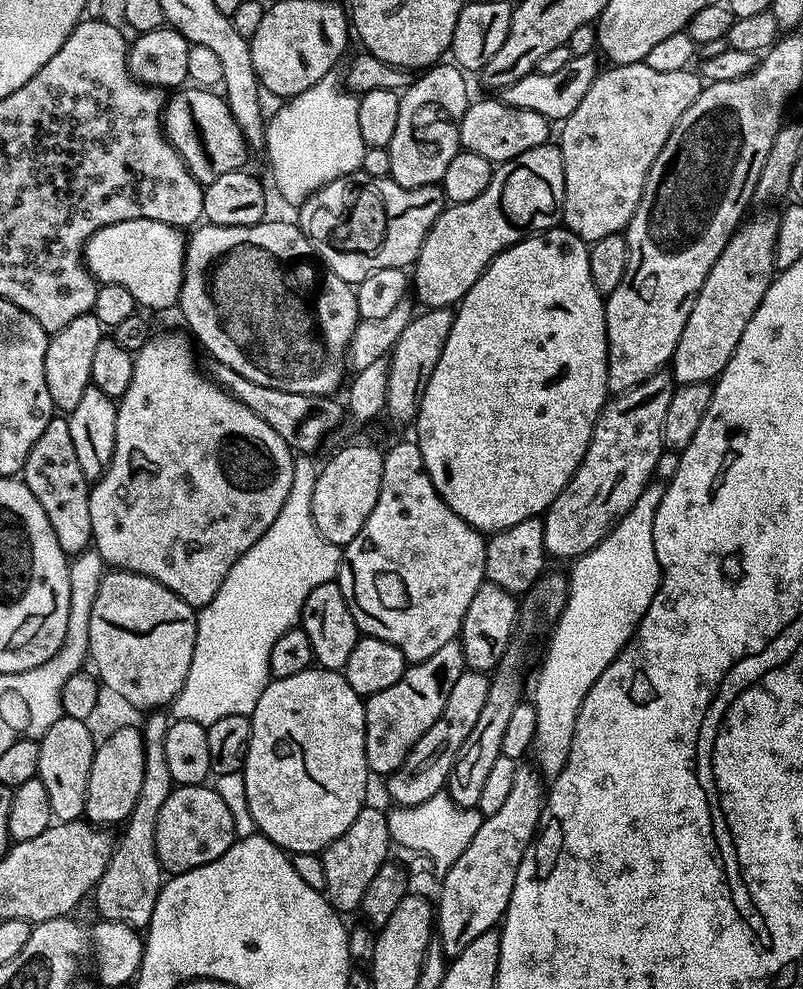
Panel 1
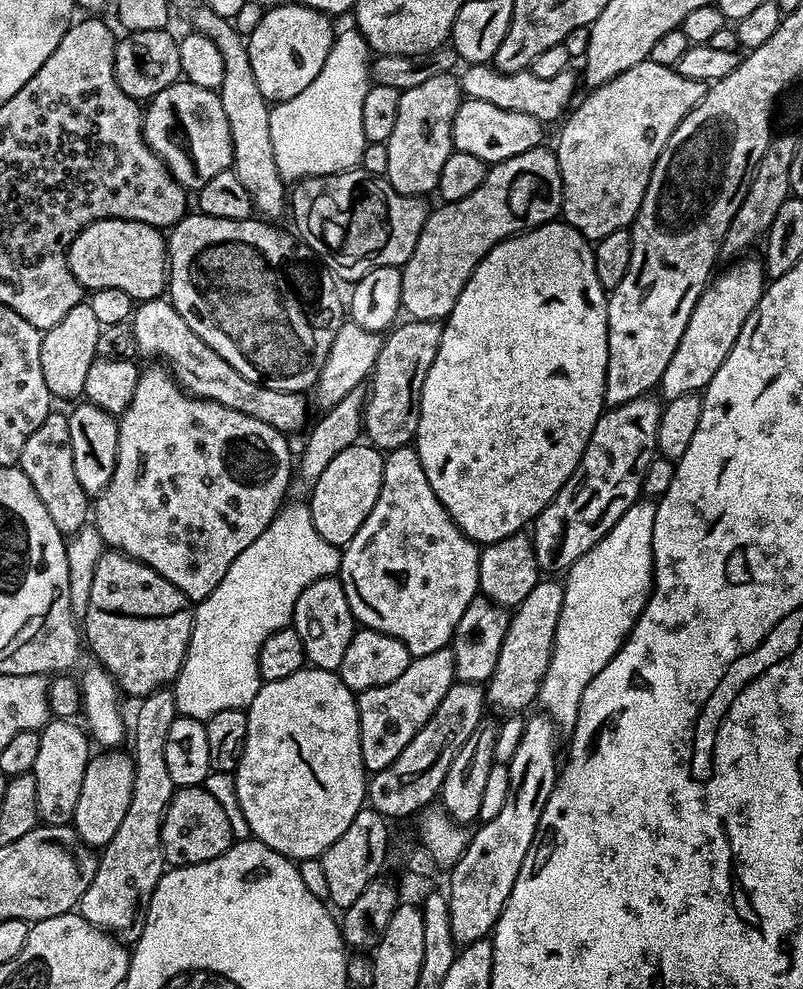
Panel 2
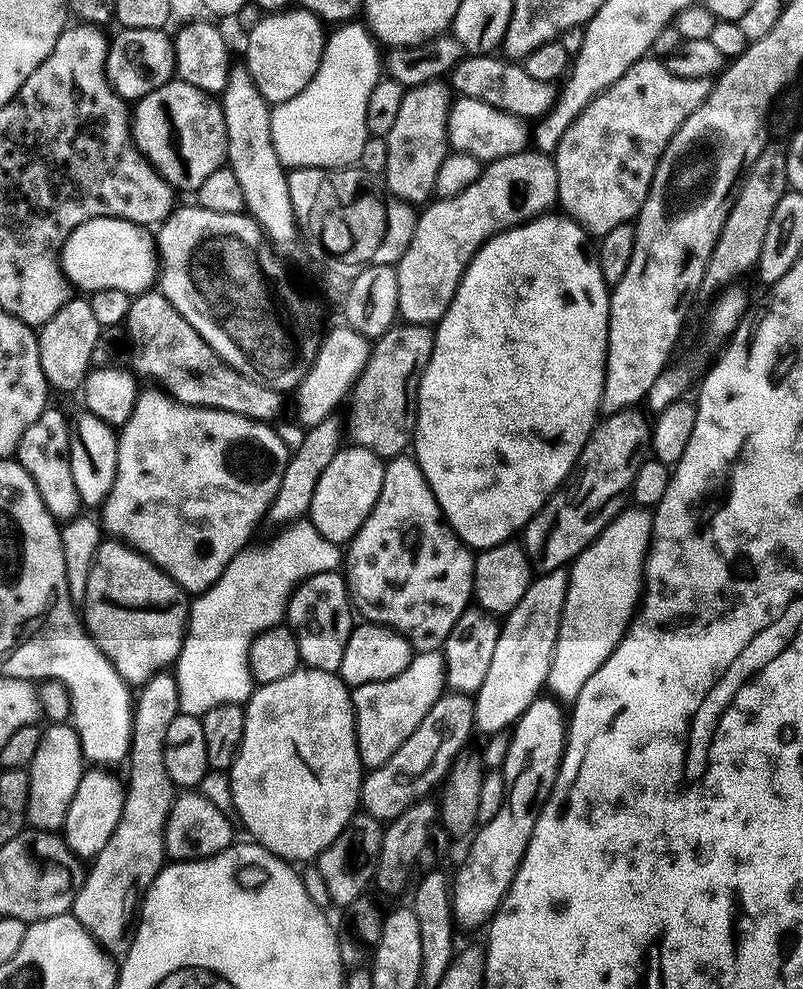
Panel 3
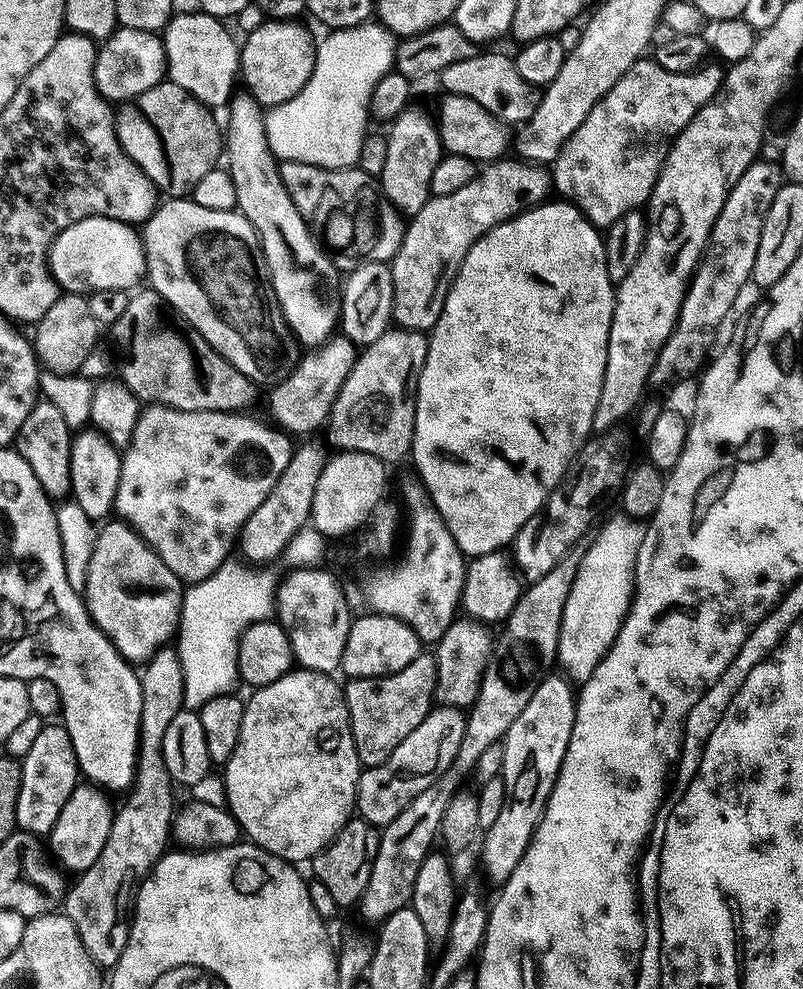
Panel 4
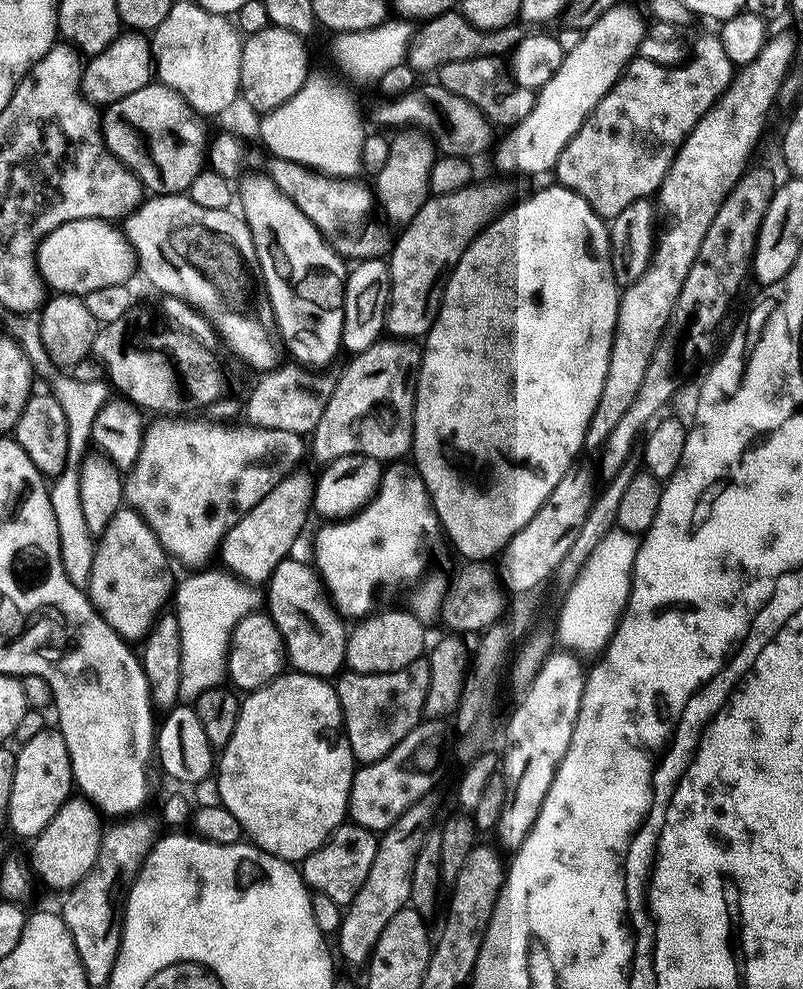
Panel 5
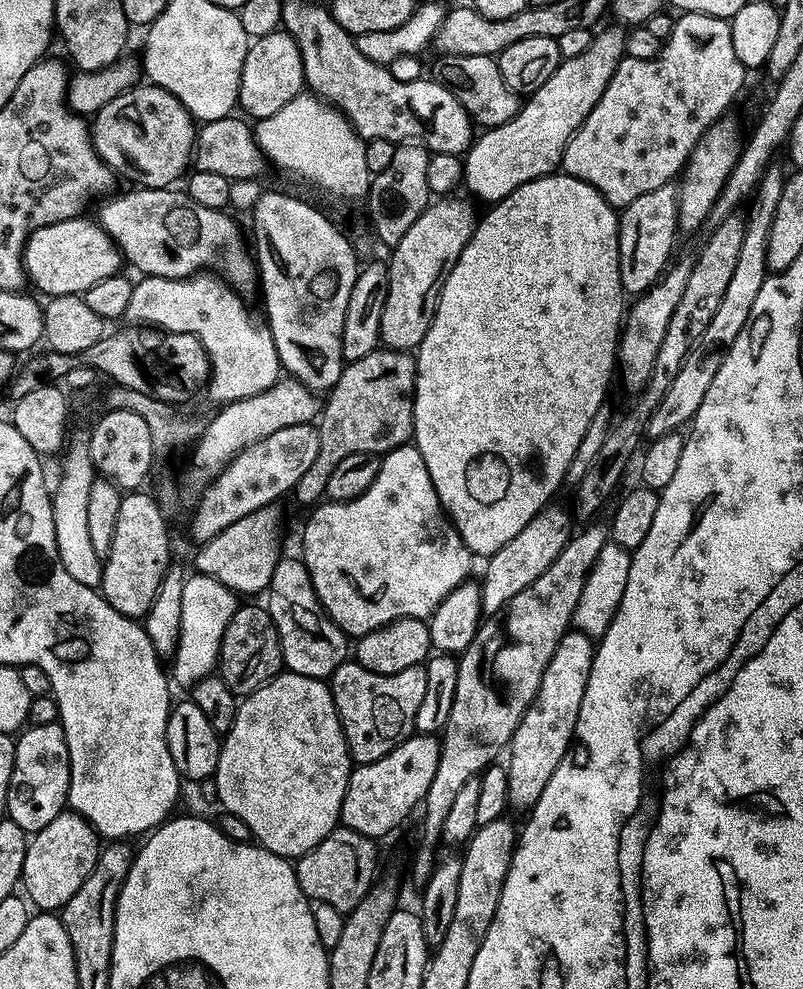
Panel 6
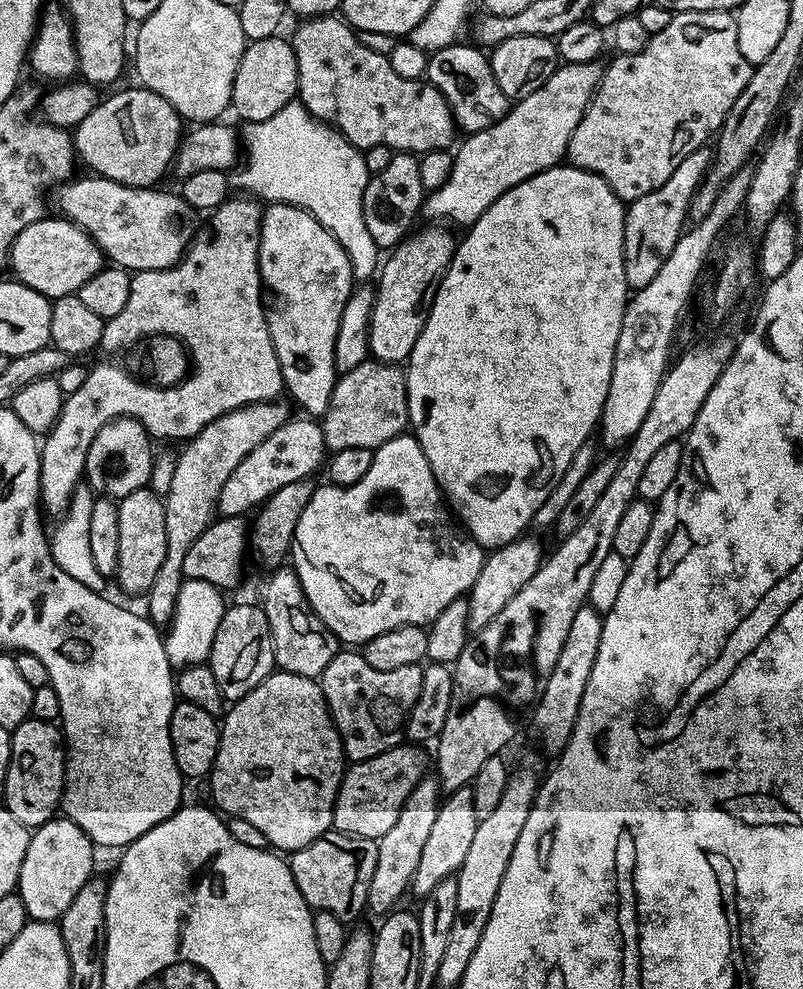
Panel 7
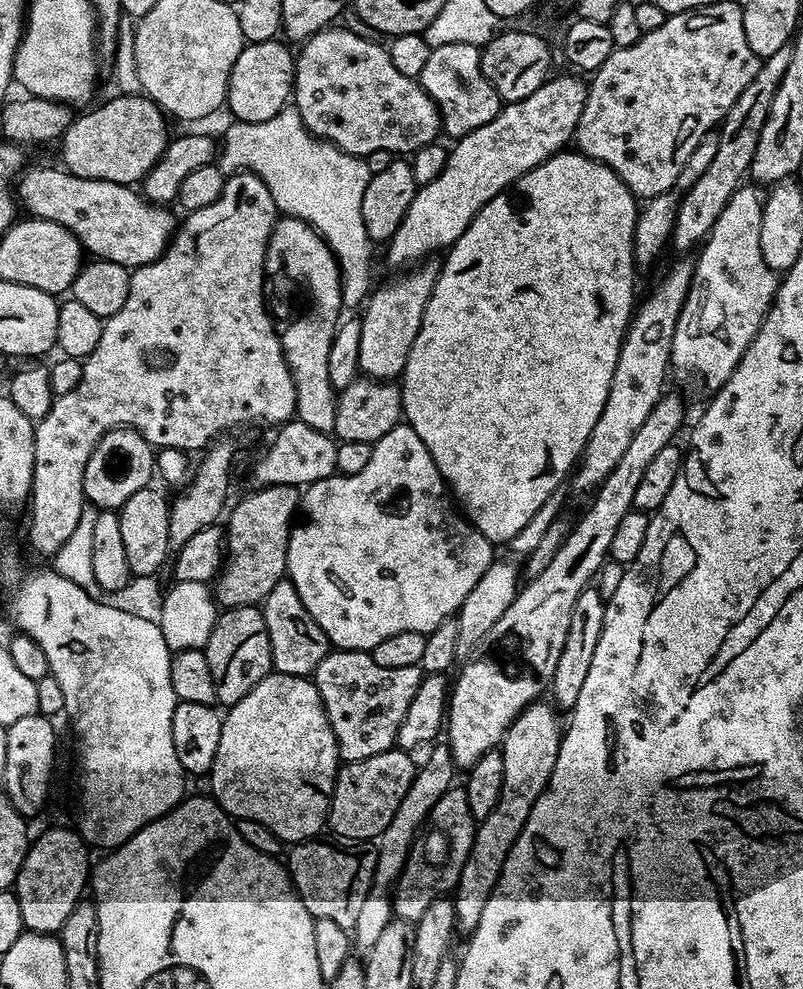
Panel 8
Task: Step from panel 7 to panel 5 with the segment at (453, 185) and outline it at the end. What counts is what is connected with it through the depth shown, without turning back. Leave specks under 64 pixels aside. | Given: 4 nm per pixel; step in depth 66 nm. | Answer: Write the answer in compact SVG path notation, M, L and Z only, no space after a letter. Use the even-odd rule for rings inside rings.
M624 2L617 8L606 10L606 14L602 14L602 18L598 18L598 22L594 22L594 26L583 29L578 46L574 46L574 50L564 53L562 66L558 66L554 78L550 78L550 82L543 84L536 92L536 101L530 114L526 114L526 118L522 118L522 122L507 129L501 140L499 137L494 148L497 170L521 172L524 176L536 176L539 172L551 173L555 169L566 142L570 142L570 138L574 138L574 134L578 134L582 122L586 122L586 118L594 110L594 106L598 106L598 102L602 102L605 94L620 81L624 69L639 53L640 44L644 41L645 35L646 20L643 20L634 9L627 8L627 3Z

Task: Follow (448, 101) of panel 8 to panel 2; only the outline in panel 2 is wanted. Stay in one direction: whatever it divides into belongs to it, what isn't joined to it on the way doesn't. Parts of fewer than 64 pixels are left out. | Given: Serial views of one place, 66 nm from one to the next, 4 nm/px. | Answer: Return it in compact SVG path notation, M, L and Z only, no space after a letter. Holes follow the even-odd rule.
M491 63L470 64L463 70L465 72L459 73L458 79L460 91L467 99L490 102L493 106L502 106L502 110L518 110L542 122L556 119L559 121L569 111L573 103L572 95L576 92L576 80L578 84L577 73L575 76L575 71L572 70L558 74L554 78L538 78L538 74L530 70L499 72Z

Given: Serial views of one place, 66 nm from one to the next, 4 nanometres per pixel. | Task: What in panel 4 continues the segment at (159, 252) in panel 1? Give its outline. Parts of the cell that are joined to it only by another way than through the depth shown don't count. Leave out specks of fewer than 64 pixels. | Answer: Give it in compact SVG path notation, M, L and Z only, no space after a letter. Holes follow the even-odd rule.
M105 216L82 218L82 222L74 222L74 226L62 230L54 238L52 248L48 251L48 269L52 271L56 283L68 294L87 294L98 290L132 290L146 276L144 245L137 229L122 220L111 220Z

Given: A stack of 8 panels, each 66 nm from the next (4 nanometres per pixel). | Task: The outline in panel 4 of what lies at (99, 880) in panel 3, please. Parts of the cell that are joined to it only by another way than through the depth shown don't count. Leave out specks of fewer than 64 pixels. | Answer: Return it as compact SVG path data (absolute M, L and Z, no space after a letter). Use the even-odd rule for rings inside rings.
M161 646L149 656L142 668L142 718L140 719L140 751L136 757L136 779L132 800L113 815L110 834L102 854L94 858L94 866L75 877L76 885L63 897L63 915L74 922L78 938L97 969L111 970L128 941L130 909L134 904L134 889L152 871L152 867L169 847L172 808L172 775L166 770L162 754L162 738L166 726L184 708L184 675L180 653L175 647Z

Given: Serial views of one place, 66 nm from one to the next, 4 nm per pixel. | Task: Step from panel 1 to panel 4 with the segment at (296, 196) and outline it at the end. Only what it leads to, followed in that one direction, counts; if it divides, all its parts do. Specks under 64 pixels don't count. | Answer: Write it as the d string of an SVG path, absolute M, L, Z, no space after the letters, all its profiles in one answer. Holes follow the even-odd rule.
M361 26L359 28L337 28L327 33L328 37L324 41L316 44L316 64L310 69L306 86L294 94L294 98L283 100L276 108L267 109L264 125L268 135L268 144L272 147L273 156L280 160L297 160L303 164L316 164L320 168L350 168L359 162L359 151L362 150L362 142L366 133L369 131L368 120L370 121L370 105L372 102L372 89L378 84L380 79L393 71L396 62L396 48L398 45L397 37L383 26Z

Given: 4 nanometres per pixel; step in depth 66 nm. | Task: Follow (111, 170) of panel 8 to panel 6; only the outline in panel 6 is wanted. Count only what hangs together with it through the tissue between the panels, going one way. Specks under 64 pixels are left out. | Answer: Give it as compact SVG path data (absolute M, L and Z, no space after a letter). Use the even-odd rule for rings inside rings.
M151 82L142 84L114 98L114 102L106 102L94 113L90 120L92 145L113 172L133 180L133 185L166 188L189 171L197 125L174 94Z

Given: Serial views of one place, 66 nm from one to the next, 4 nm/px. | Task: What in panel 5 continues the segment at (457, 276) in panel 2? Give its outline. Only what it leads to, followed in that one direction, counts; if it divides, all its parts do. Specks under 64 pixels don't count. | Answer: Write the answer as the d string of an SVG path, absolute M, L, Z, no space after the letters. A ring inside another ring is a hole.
M473 182L454 194L432 196L424 203L422 210L414 214L412 221L403 225L401 232L404 233L397 240L395 237L390 248L390 255L386 260L390 274L390 290L388 291L388 309L384 315L384 326L389 337L412 342L417 338L427 336L440 309L444 287L448 285L448 279L454 266L458 266L462 254L470 246L470 242L474 242L476 235L500 215L505 204L502 185Z

